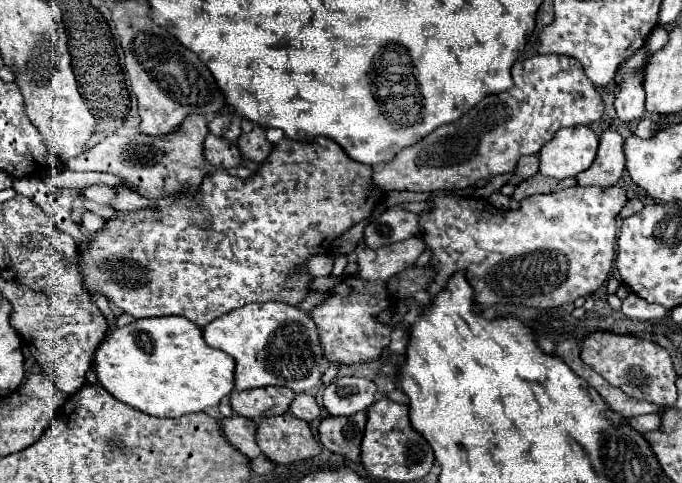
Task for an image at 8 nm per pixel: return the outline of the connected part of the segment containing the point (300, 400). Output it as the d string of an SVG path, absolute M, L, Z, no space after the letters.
M299 393L291 403L291 413L303 421L313 421L319 417L319 405L313 395Z

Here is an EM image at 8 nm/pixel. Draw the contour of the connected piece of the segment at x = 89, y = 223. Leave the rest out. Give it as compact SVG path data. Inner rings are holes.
M85 211L83 213L83 229L89 233L89 235L95 235L95 233L99 233L99 231L103 231L103 225L105 223L105 219L103 217L99 217L99 215L95 215L95 213L91 213L91 211Z

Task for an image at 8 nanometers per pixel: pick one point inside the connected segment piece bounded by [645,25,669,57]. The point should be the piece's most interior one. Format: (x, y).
(659, 37)

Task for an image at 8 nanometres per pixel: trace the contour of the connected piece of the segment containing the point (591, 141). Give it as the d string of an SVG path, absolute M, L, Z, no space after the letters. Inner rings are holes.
M587 125L565 127L539 151L539 173L553 179L577 177L597 155L599 139Z

